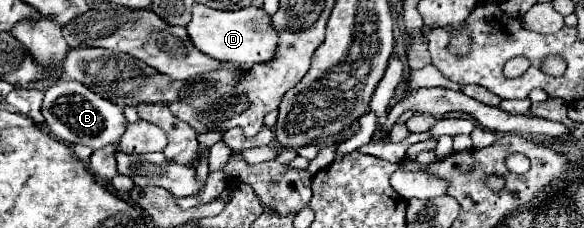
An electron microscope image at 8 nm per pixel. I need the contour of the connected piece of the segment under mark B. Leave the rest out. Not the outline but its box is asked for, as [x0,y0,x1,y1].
[41,81,127,151]

